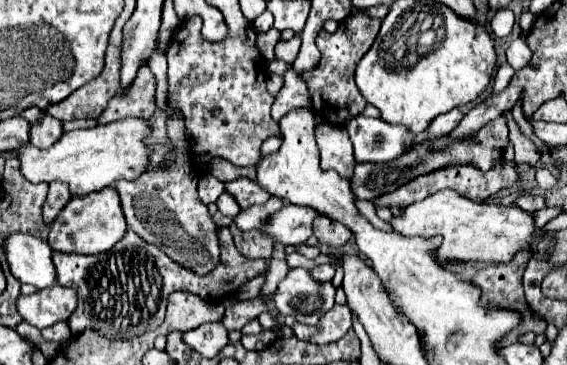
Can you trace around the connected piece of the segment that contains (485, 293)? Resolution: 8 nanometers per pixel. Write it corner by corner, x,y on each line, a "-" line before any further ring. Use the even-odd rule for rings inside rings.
519,250
519,252
513,256
511,262
507,262
507,264
489,264
489,266
485,266
483,270
479,270
479,272
471,278
471,284
481,290
481,302
483,302
483,306
487,306
487,308
515,310
515,312
521,314
521,322
523,322
523,324
521,324
519,328
513,328
513,332
507,332
507,334
501,338
499,348
509,346
509,344
511,344
511,338
515,336
515,332
525,334
525,330
527,330
527,332
531,330
531,332
535,332
535,334
543,334
545,328
547,328
547,322
545,322
545,320
529,316
531,310
529,310
529,306
527,306
527,302
525,302
525,296
523,296
521,278
523,278
523,272
525,272
525,266
527,266
529,258
531,258
531,252
529,252
529,250

